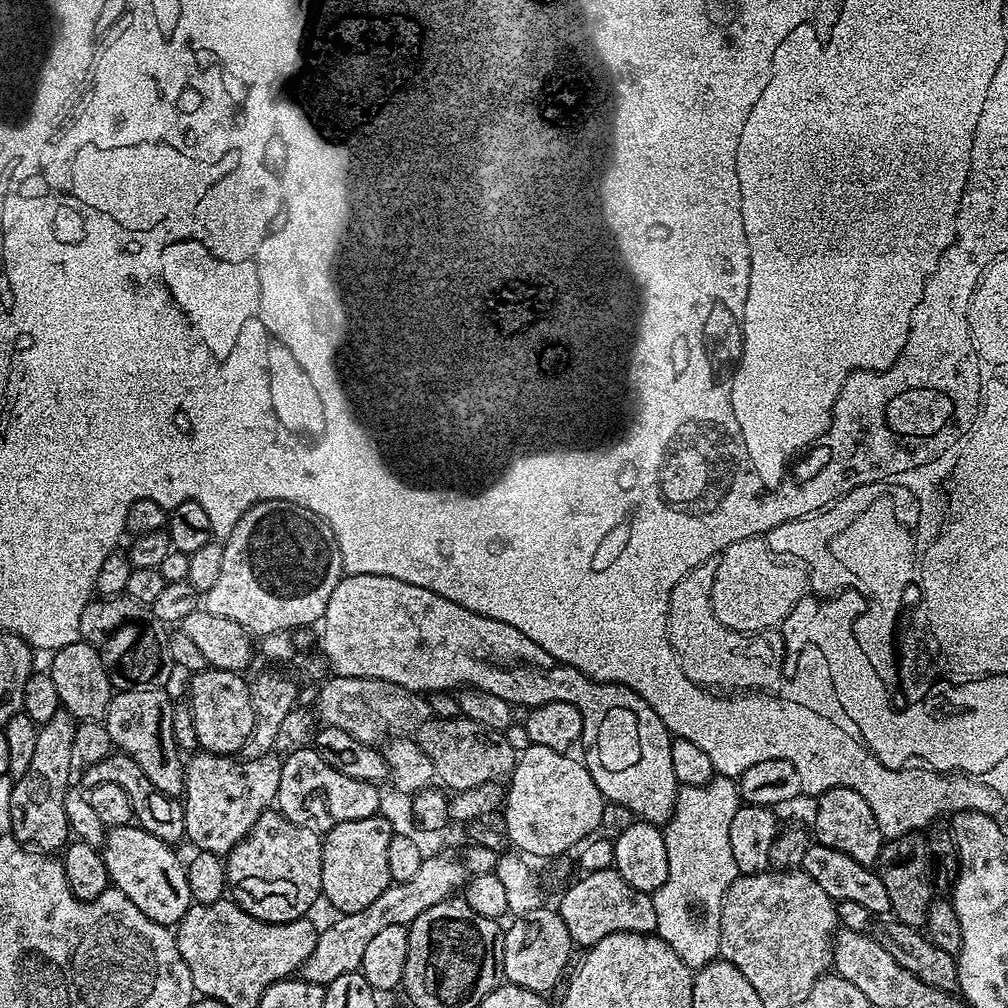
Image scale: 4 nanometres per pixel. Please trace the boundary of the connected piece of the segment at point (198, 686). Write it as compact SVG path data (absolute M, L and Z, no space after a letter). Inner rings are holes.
M207 667L191 677L186 705L194 718L194 734L197 745L203 751L219 756L239 753L250 739L255 728L254 706L251 705L249 681L240 672Z

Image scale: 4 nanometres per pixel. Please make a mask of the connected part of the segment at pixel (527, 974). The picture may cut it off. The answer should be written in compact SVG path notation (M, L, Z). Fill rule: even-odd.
M543 906L530 910L524 916L517 916L512 920L513 924L506 928L502 936L502 976L509 984L517 984L531 992L548 994L556 985L565 979L564 967L572 956L574 945L570 938L570 932L566 930L566 924L562 922L559 911L555 907Z

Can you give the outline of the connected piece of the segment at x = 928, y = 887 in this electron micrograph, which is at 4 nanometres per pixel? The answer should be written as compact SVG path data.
M921 831L912 832L887 841L877 860L876 873L886 887L893 917L901 924L921 929L925 925L927 910L936 892L934 861L928 850L927 835Z

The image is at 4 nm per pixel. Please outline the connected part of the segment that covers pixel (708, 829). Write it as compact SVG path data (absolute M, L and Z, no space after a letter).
M720 774L708 781L704 785L686 785L683 786L676 793L676 801L674 802L674 810L668 823L663 825L662 831L664 834L664 841L666 842L666 862L668 863L668 873L666 874L666 882L662 882L662 886L657 892L651 893L652 901L654 902L654 914L658 914L658 926L655 930L655 935L662 938L662 942L666 942L666 946L670 946L670 950L674 950L674 954L678 954L678 958L682 958L682 962L686 962L686 966L693 970L705 968L711 960L717 959L720 956L720 929L712 926L712 928L703 928L700 925L700 916L696 911L701 908L704 912L712 912L712 914L719 913L720 903L724 900L726 890L730 890L730 886L736 881L738 875L736 870L736 863L734 862L734 854L730 851L730 822L734 819L734 814L742 807L740 798L740 789L735 779L729 778L727 775Z

